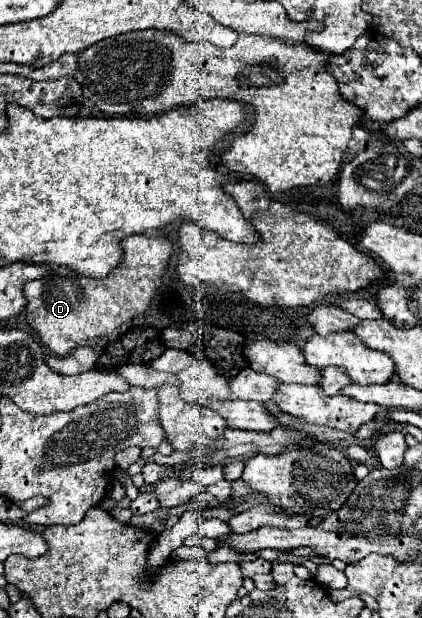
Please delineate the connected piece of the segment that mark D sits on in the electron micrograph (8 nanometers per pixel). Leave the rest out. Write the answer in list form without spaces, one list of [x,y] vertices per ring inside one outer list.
[[[132,234],[124,242],[124,258],[106,278],[88,278],[66,266],[54,266],[48,276],[26,284],[28,298],[26,320],[40,334],[40,340],[58,356],[70,354],[86,340],[112,334],[118,326],[144,314],[158,296],[162,276],[174,252],[172,242],[164,236]]]

